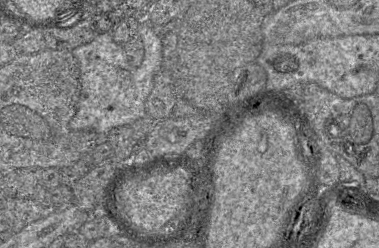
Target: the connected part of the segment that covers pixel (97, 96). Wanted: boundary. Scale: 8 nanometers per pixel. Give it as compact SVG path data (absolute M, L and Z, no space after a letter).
M146 20L140 21L138 36L142 40L145 50L144 59L138 67L129 64L124 46L114 40L112 32L97 33L91 42L72 50L80 66L81 93L76 114L70 121L71 129L94 130L100 136L106 137L112 129L123 125L132 125L147 115L146 100L152 91L154 77L162 67L162 41L159 32Z

